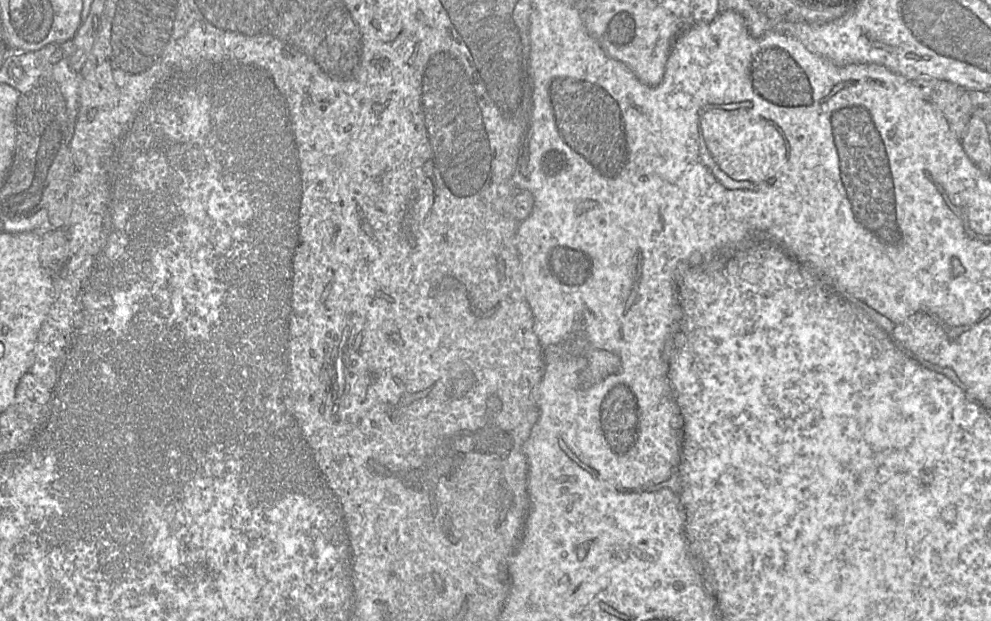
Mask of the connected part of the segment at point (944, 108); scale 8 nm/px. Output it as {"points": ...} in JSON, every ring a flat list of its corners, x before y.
{"points":[[945,80,936,81,931,102,945,116,950,129,961,140,972,116,969,91]]}

